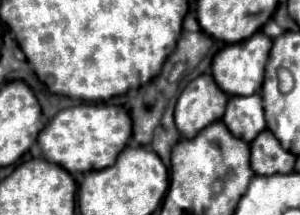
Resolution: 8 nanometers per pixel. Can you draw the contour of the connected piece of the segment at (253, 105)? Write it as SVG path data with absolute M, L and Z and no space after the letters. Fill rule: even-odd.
M257 93L249 97L229 97L223 123L237 135L237 139L251 143L265 129L261 97Z

